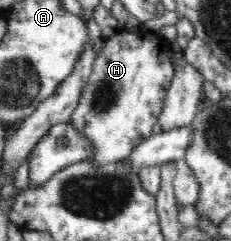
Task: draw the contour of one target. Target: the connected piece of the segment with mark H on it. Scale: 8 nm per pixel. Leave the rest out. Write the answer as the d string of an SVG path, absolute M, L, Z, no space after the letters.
M143 25L139 30L121 29L112 38L104 39L100 54L95 57L87 84L82 88L80 101L71 117L71 125L79 129L93 145L93 154L87 162L105 166L117 160L127 159L134 148L153 134L153 126L163 110L175 69L171 63L173 50L170 42L161 38L158 32L147 32Z

